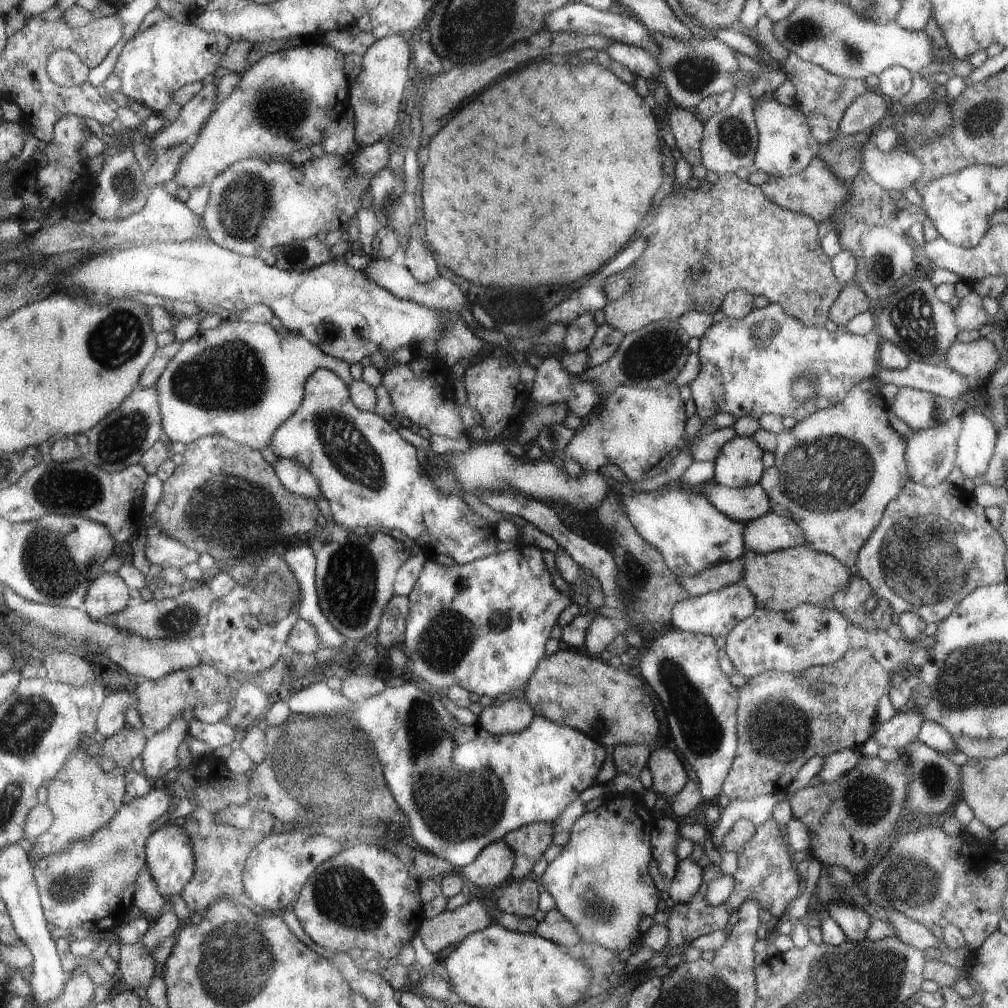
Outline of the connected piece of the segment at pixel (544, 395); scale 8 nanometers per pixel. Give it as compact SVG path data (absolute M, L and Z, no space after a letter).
M553 355L544 357L535 368L530 399L543 406L565 404L569 412L584 418L599 400L591 382L582 381L579 375L569 374Z

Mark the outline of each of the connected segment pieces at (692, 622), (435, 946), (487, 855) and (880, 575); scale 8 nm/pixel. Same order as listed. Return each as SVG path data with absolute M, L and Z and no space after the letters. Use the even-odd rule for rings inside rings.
M740 583L730 584L721 590L707 592L707 594L700 594L676 602L670 608L669 626L673 629L701 633L715 638L725 636L737 622L749 616L755 609L755 598L747 588Z
M470 900L454 910L446 910L436 917L426 919L418 934L432 954L443 952L451 944L459 944L472 932L493 924L493 917L477 900Z
M503 840L487 845L461 870L470 887L491 888L505 882L513 868L513 851Z
M908 480L907 486L903 486L901 492L899 492L899 496L895 496L895 498L893 498L893 500L885 506L885 510L883 510L883 516L881 516L879 524L875 526L875 530L873 530L873 532L869 535L869 538L865 540L865 544L863 544L863 546L859 548L859 552L855 554L855 564L853 564L852 571L854 574L863 578L863 580L871 587L871 590L873 590L874 597L887 602L887 604L891 607L892 612L895 612L895 614L898 615L903 614L903 612L911 611L912 613L917 614L917 616L919 616L925 624L929 624L929 622L941 622L943 618L949 616L949 614L953 612L955 604L957 604L959 600L963 600L963 598L965 598L971 590L975 590L977 586L987 586L1007 580L1005 578L1007 571L1003 566L1007 550L1003 539L1001 538L999 532L997 532L997 529L993 528L989 522L987 522L987 519L983 514L984 508L975 503L971 493L972 492L969 486L951 486L944 480L939 482L937 486L933 486L933 488L927 488L926 486L921 486L921 484L913 482L912 480Z

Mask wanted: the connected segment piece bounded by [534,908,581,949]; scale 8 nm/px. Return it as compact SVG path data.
M556 908L546 912L544 918L537 922L534 933L545 940L562 945L564 949L581 942L579 934L571 926L571 922L561 916Z

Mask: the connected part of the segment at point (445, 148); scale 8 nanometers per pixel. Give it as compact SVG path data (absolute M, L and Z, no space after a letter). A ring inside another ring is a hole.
M537 60L537 62L529 62L517 68L515 72L509 72L499 82L479 92L431 140L429 160L423 166L427 238L429 238L433 252L439 256L445 256L447 266L455 274L463 276L469 282L477 282L485 288L487 286L491 288L505 288L505 286L537 288L545 284L569 284L581 276L593 274L597 268L609 262L625 246L625 242L637 230L637 222L647 214L651 206L651 196L655 194L659 184L661 184L661 154L659 154L659 140L657 140L657 124L655 124L651 110L643 108L643 100L633 92L633 88L617 80L609 70L605 68L599 70L599 66L591 62L577 64L577 66L571 66L571 64L563 66L563 64L553 64L547 60L543 62Z

